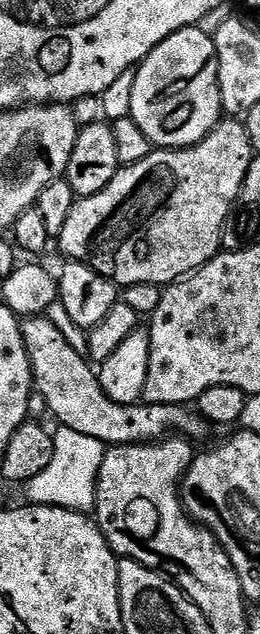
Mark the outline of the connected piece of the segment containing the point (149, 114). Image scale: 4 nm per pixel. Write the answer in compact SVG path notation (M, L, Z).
M192 26L174 32L146 56L135 72L129 115L156 149L200 144L224 115L215 42L210 31L201 29Z

